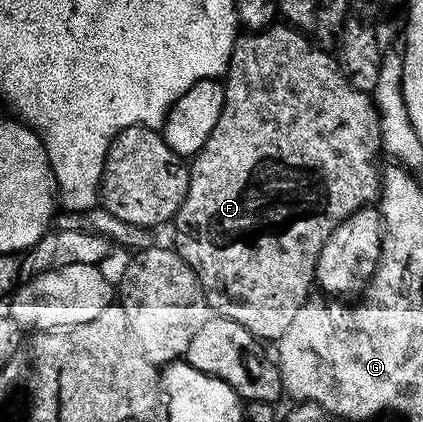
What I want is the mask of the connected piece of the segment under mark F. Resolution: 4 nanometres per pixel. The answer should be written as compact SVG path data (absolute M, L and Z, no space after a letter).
M272 25L261 31L251 31L236 42L235 51L231 54L231 65L225 76L227 104L223 106L223 115L209 141L205 141L203 148L190 160L189 189L174 217L174 250L178 251L197 280L198 290L205 293L208 308L214 314L229 317L229 321L237 321L237 325L245 325L245 329L249 329L249 333L256 335L260 341L279 340L285 329L289 329L290 323L297 318L297 309L309 302L311 287L315 283L317 257L321 257L321 249L325 241L329 241L329 233L333 233L333 229L337 229L337 225L341 225L341 221L345 221L349 213L374 204L381 194L379 155L383 145L383 120L374 98L368 92L354 87L340 60L336 56L334 59L329 52L322 51L317 44L310 43L303 36L306 34L302 30L291 25L279 26Z

